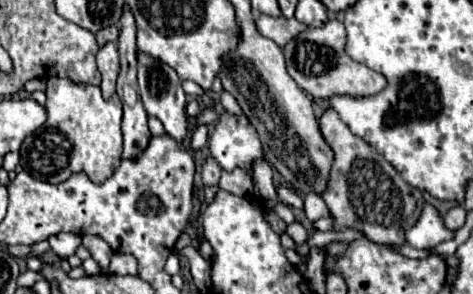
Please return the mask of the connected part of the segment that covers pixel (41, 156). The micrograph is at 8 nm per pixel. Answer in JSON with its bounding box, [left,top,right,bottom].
[20,78,122,184]

